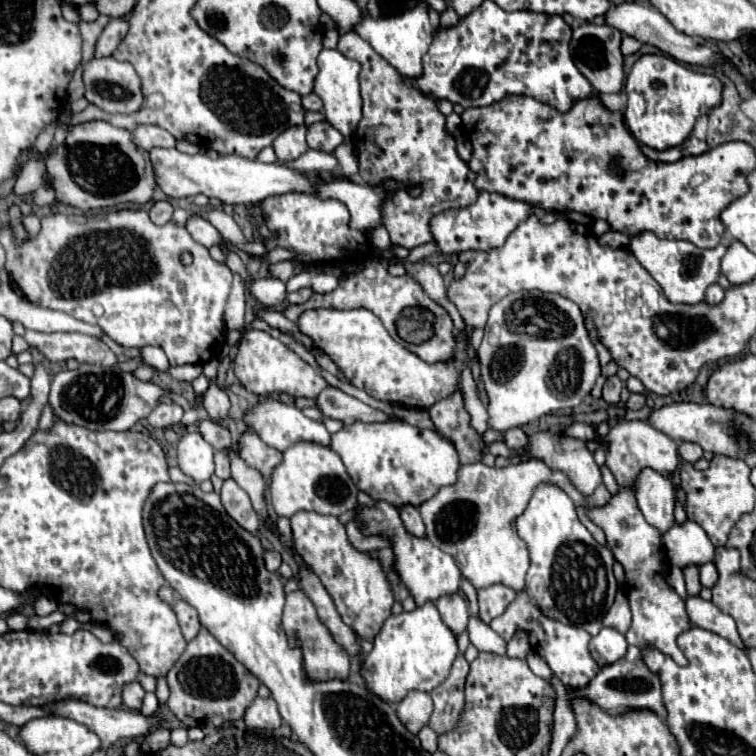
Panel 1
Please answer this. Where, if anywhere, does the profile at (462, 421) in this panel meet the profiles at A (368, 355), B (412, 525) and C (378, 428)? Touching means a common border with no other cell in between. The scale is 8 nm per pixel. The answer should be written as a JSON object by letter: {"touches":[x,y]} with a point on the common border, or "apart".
{"A":{"touches":[443,398]},"B":"apart","C":{"touches":[457,452]}}

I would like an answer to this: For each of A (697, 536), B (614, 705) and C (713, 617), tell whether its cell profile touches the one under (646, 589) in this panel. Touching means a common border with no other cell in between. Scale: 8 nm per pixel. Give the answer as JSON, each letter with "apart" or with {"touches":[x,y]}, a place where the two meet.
{"A":{"touches":[665,549]},"B":{"touches":[635,645]},"C":{"touches":[686,612]}}

